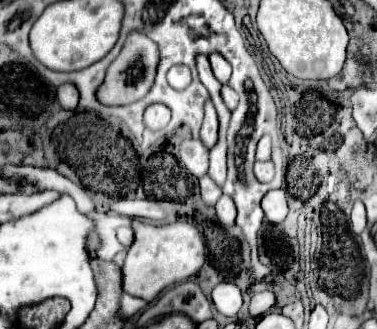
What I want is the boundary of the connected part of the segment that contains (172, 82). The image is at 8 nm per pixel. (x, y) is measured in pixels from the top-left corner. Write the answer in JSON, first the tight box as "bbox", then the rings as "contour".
{"bbox":[167,66,191,90],"contour":[[[173,66],[167,72],[167,82],[175,90],[185,90],[191,84],[191,70],[187,66]]]}

